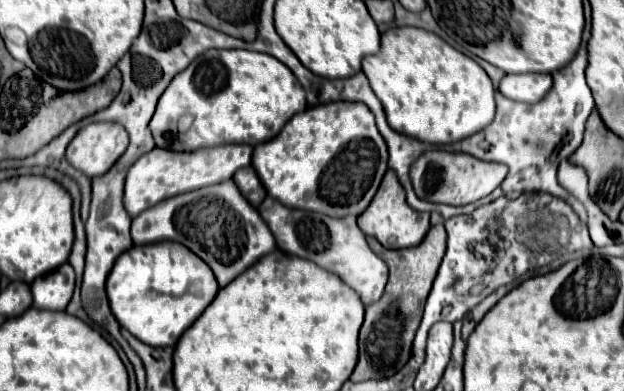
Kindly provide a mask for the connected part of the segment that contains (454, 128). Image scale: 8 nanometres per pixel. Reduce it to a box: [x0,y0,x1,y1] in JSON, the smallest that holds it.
[363,28,495,144]

